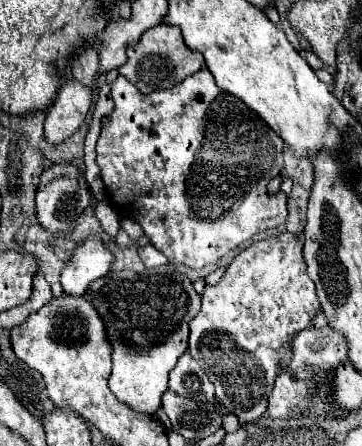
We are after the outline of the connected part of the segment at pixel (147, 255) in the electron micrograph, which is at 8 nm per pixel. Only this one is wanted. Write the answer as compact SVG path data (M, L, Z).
M147 244L147 248L141 248L139 254L141 254L143 262L147 264L147 268L159 268L159 266L167 264L167 258L155 246L151 246L151 244Z

